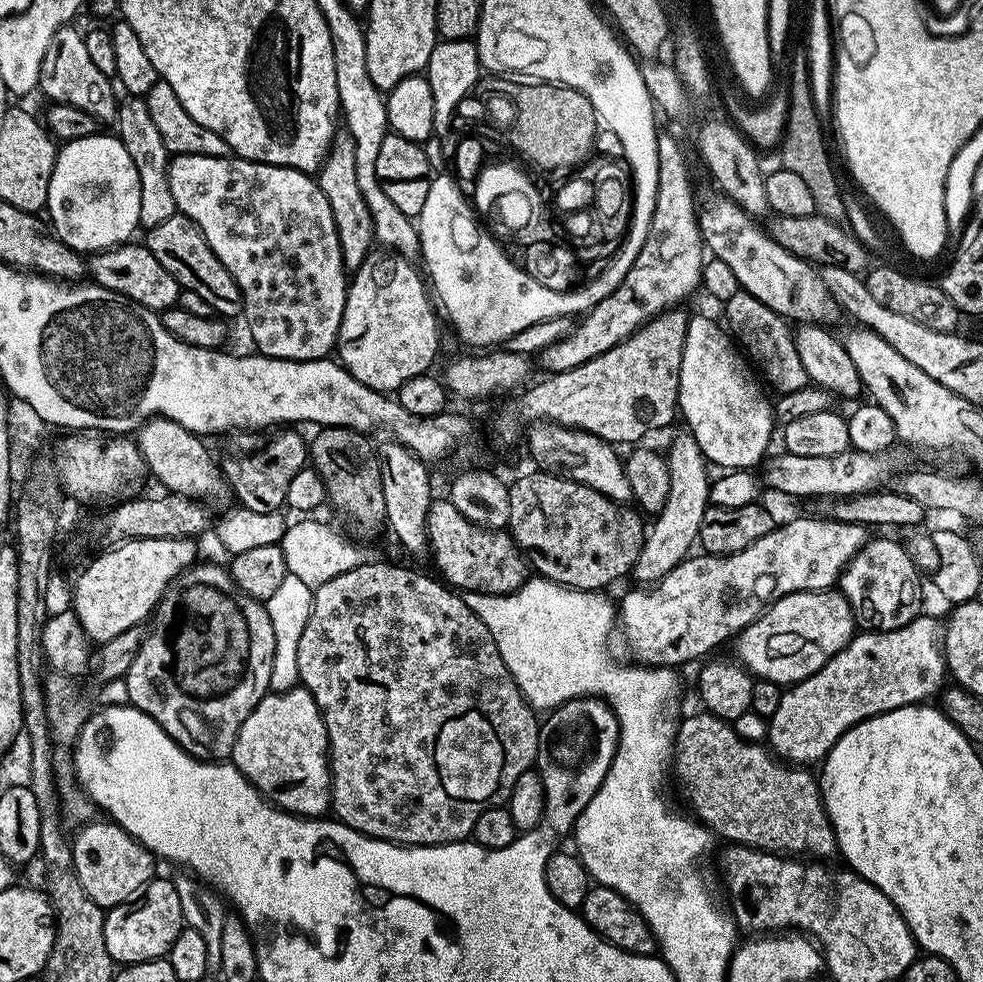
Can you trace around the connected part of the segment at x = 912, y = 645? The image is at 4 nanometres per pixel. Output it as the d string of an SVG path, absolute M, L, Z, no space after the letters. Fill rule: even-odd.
M921 614L898 630L864 630L853 635L852 641L814 674L797 680L785 691L778 710L774 710L768 720L767 743L781 761L792 766L812 766L815 760L816 763L823 761L838 738L855 724L899 708L923 705L945 684L944 624L941 621Z

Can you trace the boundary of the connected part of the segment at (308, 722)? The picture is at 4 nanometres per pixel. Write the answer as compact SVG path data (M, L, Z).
M302 686L285 692L269 691L260 699L238 730L230 760L266 800L271 800L285 812L320 818L331 809L328 731L318 710L318 702L314 702Z

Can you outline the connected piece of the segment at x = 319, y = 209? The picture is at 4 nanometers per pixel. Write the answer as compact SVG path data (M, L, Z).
M235 154L173 155L168 161L168 177L177 213L195 222L218 262L238 282L244 299L243 314L249 319L256 352L283 360L325 359L336 347L350 276L344 266L338 226L319 183L296 168L241 160Z

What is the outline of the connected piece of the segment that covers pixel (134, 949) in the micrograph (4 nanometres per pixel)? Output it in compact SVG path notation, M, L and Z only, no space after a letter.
M154 878L135 898L126 904L107 909L105 918L105 946L110 958L120 966L141 964L147 960L167 957L174 938L185 927L182 902L178 902L178 890L171 879Z

